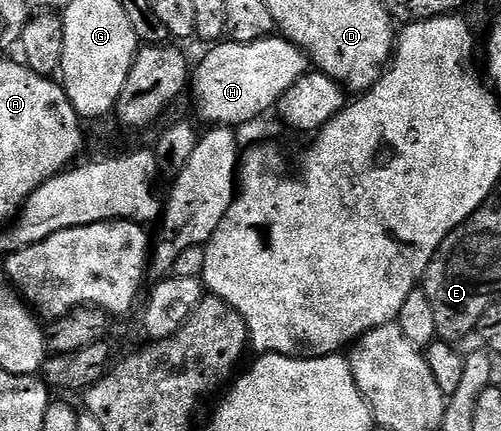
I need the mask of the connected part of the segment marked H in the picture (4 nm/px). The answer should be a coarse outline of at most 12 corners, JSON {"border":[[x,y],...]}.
{"border":[[277,34],[217,42],[191,96],[209,126],[249,124],[310,71]]}

